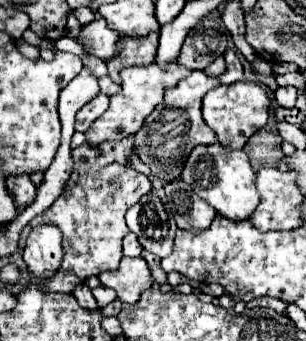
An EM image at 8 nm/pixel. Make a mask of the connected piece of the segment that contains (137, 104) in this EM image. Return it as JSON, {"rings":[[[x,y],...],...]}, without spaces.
{"rings":[[[170,62],[166,64],[166,68],[154,64],[148,66],[132,66],[132,68],[124,68],[120,72],[122,76],[122,90],[114,96],[110,96],[110,108],[88,128],[86,132],[86,140],[90,144],[100,144],[104,140],[122,140],[130,134],[134,134],[146,120],[146,116],[164,100],[164,92],[168,88],[174,88],[182,78],[190,76],[190,68]]]}

